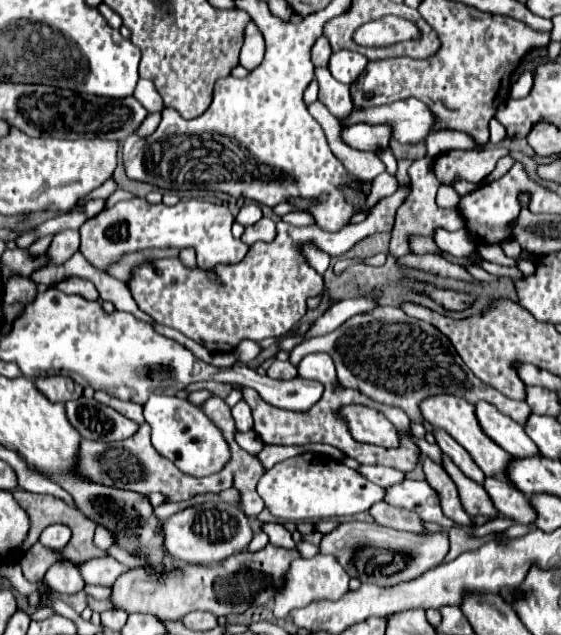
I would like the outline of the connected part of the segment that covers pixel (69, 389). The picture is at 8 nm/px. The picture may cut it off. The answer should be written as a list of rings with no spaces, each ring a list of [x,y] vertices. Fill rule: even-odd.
[[[51,376],[51,378],[37,378],[35,386],[39,392],[43,392],[51,402],[69,402],[69,400],[79,400],[83,394],[83,388],[79,384],[71,382],[69,378],[63,376]]]

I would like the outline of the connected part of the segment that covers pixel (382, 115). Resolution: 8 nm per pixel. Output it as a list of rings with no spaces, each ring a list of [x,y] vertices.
[[[417,98],[397,100],[385,106],[373,106],[365,110],[353,110],[347,124],[355,122],[387,122],[393,126],[393,138],[403,144],[423,142],[435,124],[435,114]]]

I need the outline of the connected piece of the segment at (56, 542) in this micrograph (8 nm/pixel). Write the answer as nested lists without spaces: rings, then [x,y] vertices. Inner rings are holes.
[[[53,524],[53,526],[47,526],[39,538],[39,542],[51,550],[61,550],[71,538],[71,530],[69,526],[63,526],[63,524]]]

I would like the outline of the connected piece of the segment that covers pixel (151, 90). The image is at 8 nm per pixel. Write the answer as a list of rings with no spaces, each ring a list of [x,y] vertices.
[[[139,80],[137,82],[137,88],[135,88],[135,94],[133,94],[139,102],[143,102],[143,106],[149,110],[149,112],[161,112],[163,110],[163,102],[153,86],[151,80]]]

